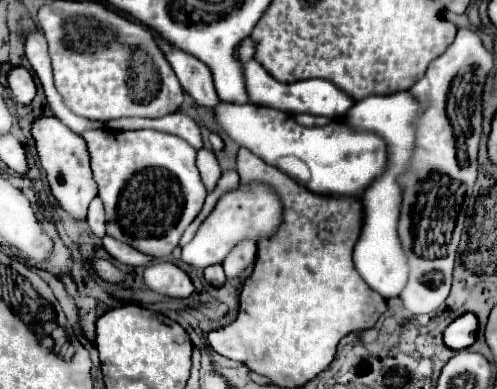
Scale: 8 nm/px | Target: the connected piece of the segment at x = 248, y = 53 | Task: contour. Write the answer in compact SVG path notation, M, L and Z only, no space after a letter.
M252 38L244 39L239 47L239 60L245 62L254 59L254 53L256 53L254 49L256 49L256 43L252 43Z

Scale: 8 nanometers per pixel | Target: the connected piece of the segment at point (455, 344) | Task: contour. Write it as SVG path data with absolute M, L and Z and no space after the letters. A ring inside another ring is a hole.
M464 313L458 319L454 319L446 331L444 331L444 343L450 349L466 349L476 341L478 331L478 319L474 313Z

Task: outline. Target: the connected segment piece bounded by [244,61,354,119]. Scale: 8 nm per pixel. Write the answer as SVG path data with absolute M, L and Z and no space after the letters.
M256 61L244 63L244 73L246 73L246 89L250 95L250 101L254 105L266 105L266 107L276 107L278 111L298 115L298 113L310 113L310 115L324 115L328 119L338 119L346 115L346 111L354 105L354 99L346 95L342 89L332 85L332 81L324 79L310 79L310 81L296 81L296 83L280 83L272 79L264 67Z

